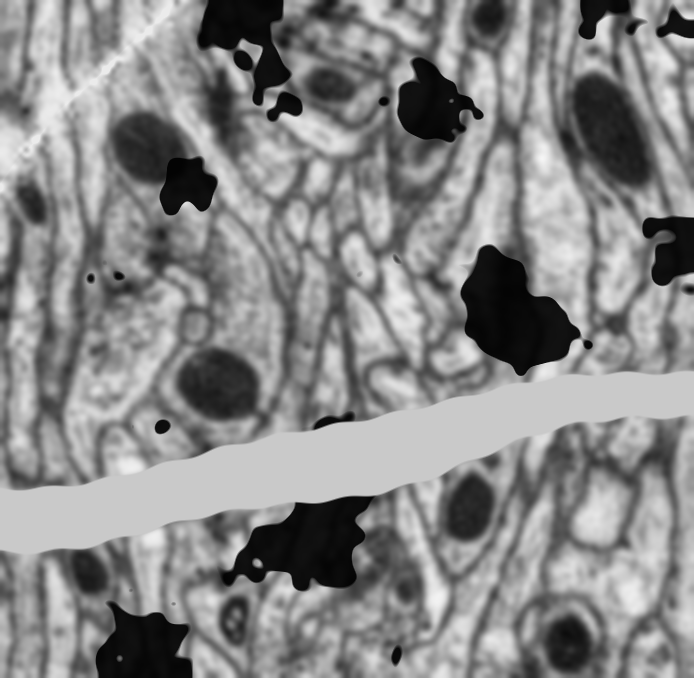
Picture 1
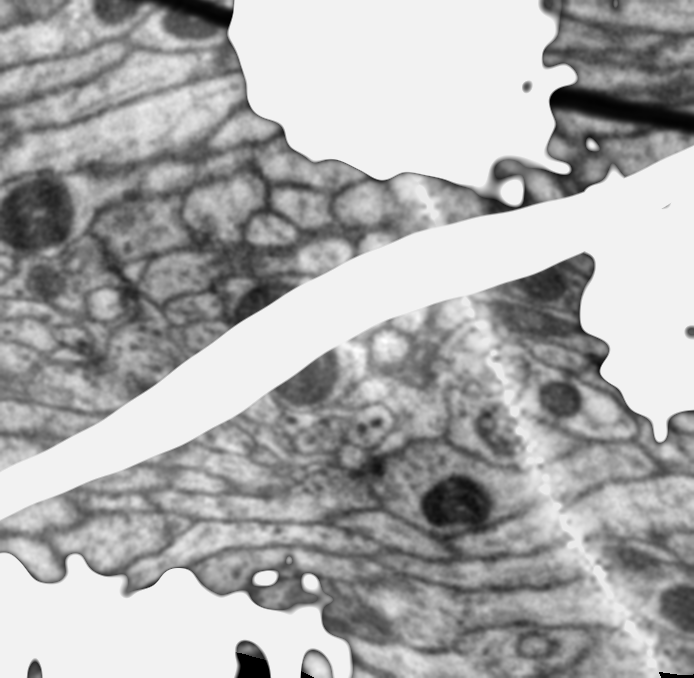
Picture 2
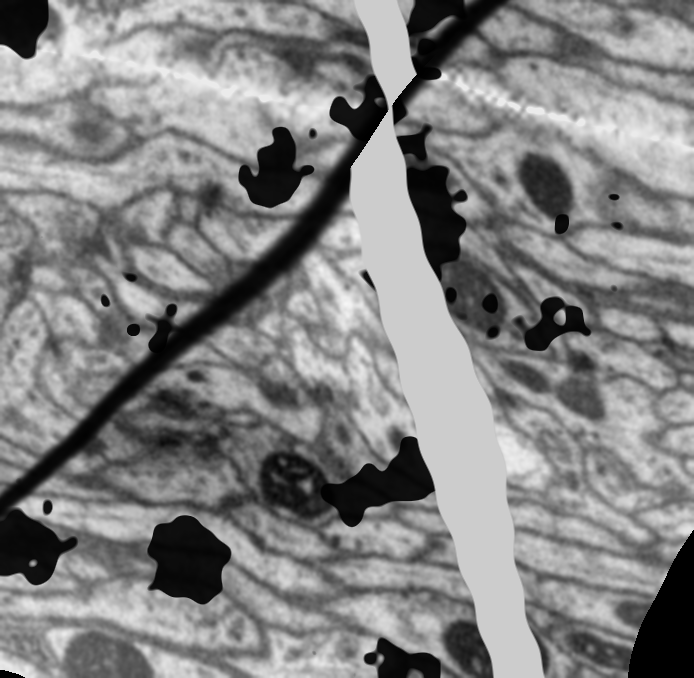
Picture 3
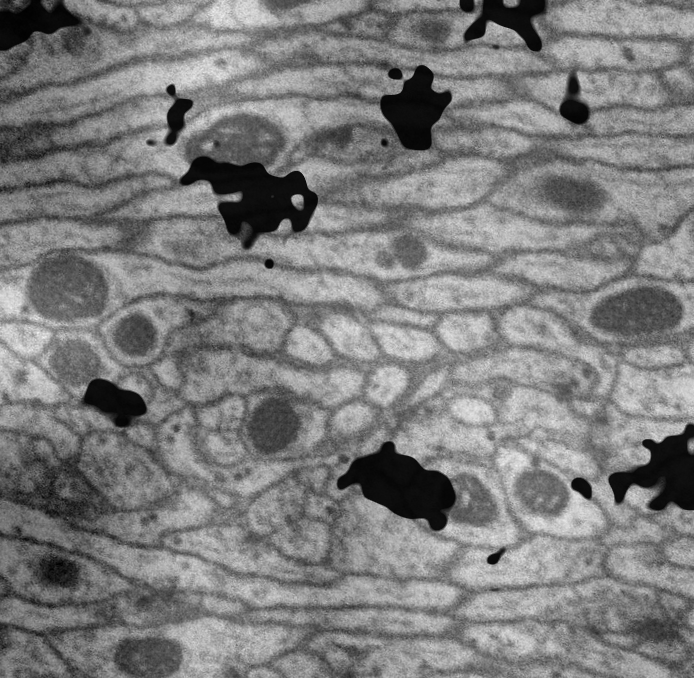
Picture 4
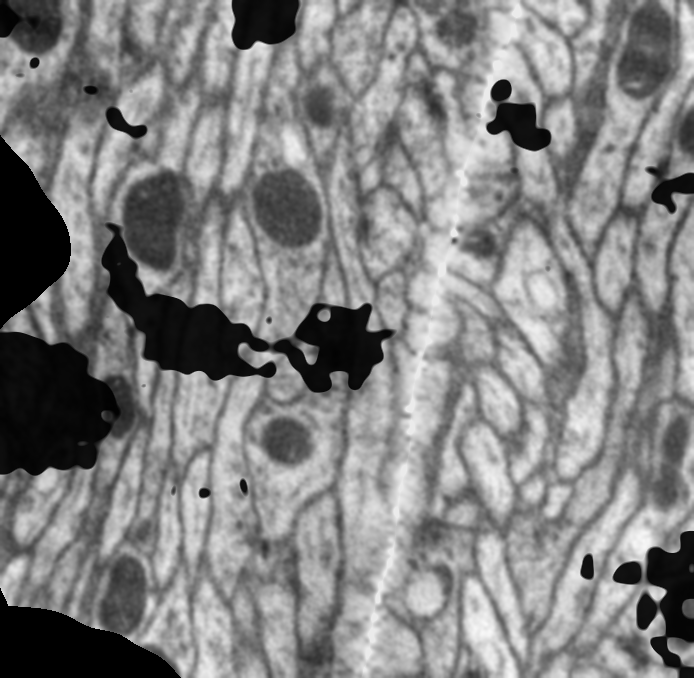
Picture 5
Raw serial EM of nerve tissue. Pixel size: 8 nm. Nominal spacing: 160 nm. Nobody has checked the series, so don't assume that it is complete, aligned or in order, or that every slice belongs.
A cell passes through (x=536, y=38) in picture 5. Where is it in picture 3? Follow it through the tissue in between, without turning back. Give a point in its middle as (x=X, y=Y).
(x=693, y=337)

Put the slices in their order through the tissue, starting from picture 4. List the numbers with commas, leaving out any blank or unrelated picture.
4, 2, 3, 1, 5

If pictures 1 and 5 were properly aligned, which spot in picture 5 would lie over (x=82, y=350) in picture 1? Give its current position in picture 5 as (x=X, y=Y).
(x=192, y=395)

